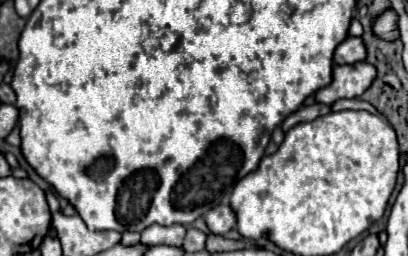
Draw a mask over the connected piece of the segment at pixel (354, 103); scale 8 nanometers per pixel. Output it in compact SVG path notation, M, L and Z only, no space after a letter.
M352 98L352 100L338 100L330 106L332 110L366 110L370 114L380 114L372 104L364 102L364 100L358 100L358 98Z

